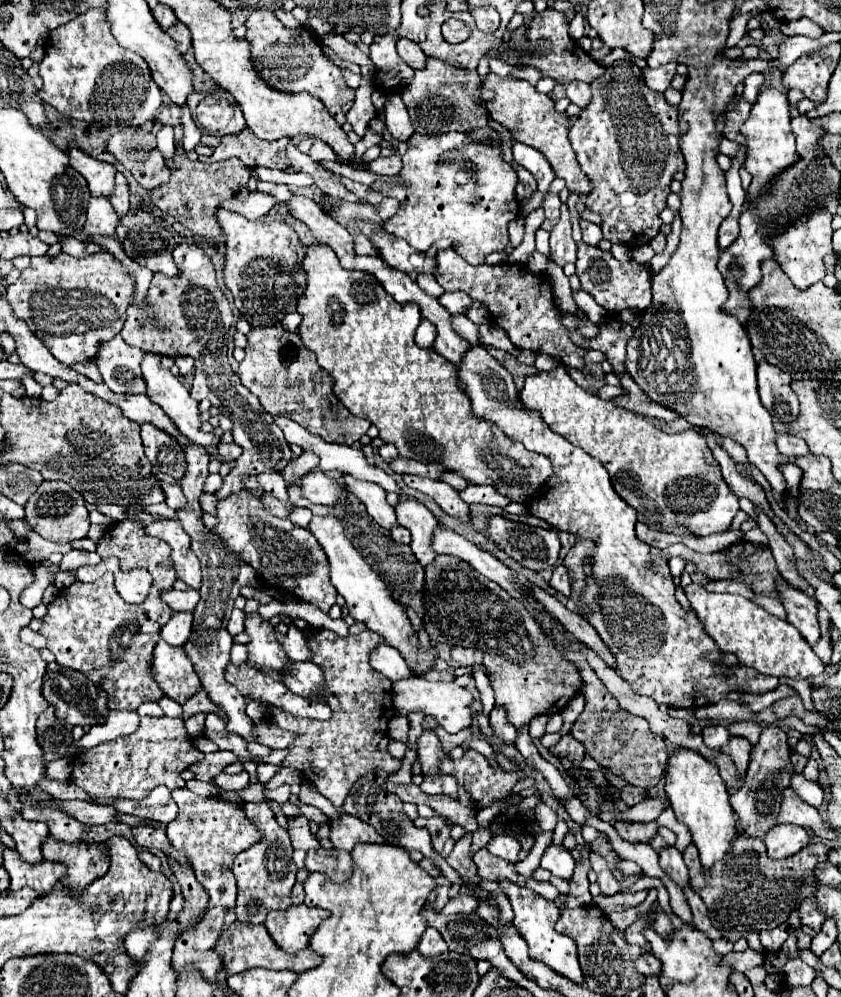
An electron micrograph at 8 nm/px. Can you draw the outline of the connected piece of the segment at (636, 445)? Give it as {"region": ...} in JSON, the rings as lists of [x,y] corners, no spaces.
{"region":[[[558,367],[550,373],[538,373],[534,377],[526,377],[524,389],[520,399],[526,409],[540,411],[544,423],[572,445],[582,447],[588,455],[598,459],[610,473],[612,485],[616,493],[638,511],[638,521],[648,525],[650,529],[658,531],[672,531],[672,529],[688,529],[696,537],[706,537],[712,533],[728,531],[732,525],[734,515],[738,513],[738,497],[730,493],[726,481],[722,481],[720,469],[706,439],[696,433],[694,429],[668,435],[646,423],[642,417],[636,417],[632,411],[614,405],[612,401],[602,401],[596,395],[578,387],[564,367]]]}

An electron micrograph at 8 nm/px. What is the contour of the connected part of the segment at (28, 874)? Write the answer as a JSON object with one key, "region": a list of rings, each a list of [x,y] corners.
{"region":[[[12,849],[4,851],[4,869],[10,875],[10,891],[20,891],[22,887],[34,889],[38,895],[50,895],[58,881],[64,877],[66,867],[62,863],[42,861],[38,865],[30,865],[18,859],[18,853]]]}

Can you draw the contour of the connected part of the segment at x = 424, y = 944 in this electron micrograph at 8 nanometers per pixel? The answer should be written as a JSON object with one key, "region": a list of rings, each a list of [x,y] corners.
{"region":[[[428,927],[418,943],[418,951],[424,955],[424,957],[434,957],[434,955],[440,955],[442,951],[446,951],[446,943],[442,939],[442,935],[434,929],[434,927]]]}

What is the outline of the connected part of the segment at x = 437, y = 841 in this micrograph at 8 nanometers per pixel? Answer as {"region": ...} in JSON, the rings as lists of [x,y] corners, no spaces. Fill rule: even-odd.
{"region":[[[434,815],[434,817],[430,817],[430,819],[418,817],[418,819],[414,819],[414,825],[416,825],[416,827],[424,827],[424,829],[430,831],[430,835],[432,835],[432,845],[434,845],[434,849],[436,849],[442,857],[446,857],[446,853],[452,851],[454,839],[452,839],[452,835],[450,835],[450,825],[446,823],[446,819],[444,819],[442,815]]]}

